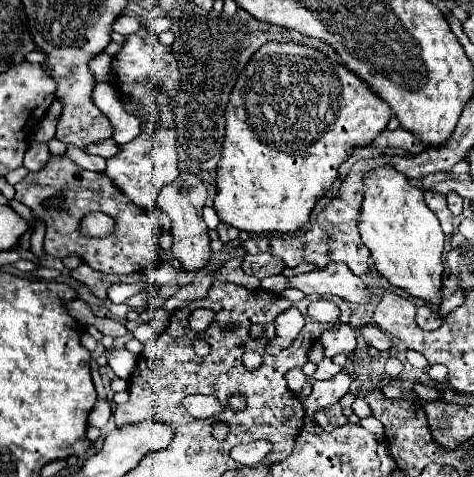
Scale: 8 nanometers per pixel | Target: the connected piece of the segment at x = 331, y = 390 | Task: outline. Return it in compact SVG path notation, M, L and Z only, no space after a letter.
M343 371L327 381L313 381L313 393L303 403L307 415L315 415L335 405L349 391L349 385L351 385L351 377Z

